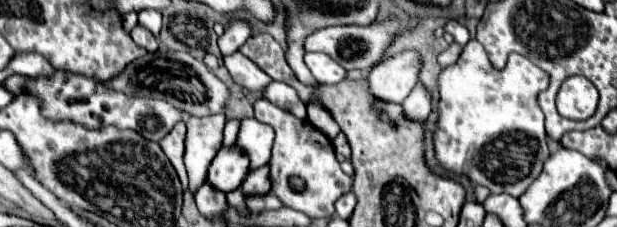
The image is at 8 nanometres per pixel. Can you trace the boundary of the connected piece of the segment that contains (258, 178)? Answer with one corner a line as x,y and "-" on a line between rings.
261,167
259,171
251,171
243,185
241,185
241,191
245,197
251,197
251,195
265,195
271,191
271,181
269,181
269,171
267,167

